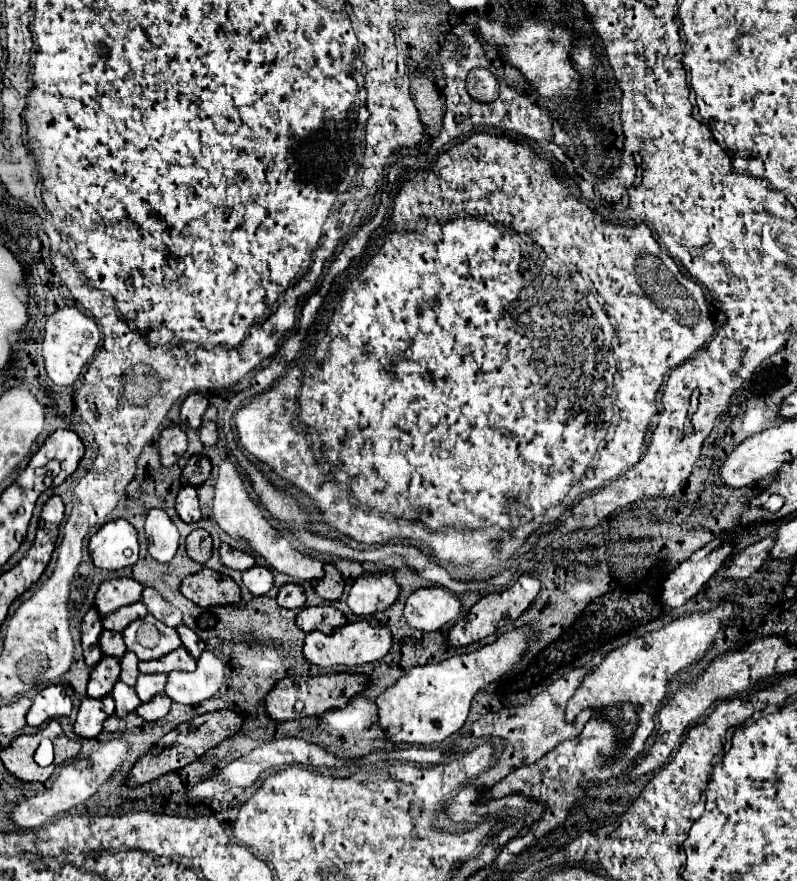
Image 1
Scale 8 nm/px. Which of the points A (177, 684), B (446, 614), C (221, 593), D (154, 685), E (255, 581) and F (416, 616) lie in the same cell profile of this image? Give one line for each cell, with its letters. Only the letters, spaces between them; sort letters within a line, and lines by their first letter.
A
B F
C
D
E

